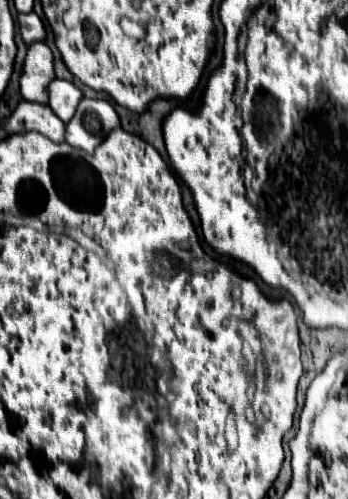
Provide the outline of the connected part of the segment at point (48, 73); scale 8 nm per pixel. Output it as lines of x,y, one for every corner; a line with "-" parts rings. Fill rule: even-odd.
46,43
28,47
24,71
20,77
20,93
26,101
48,105
48,85
56,79
54,57

